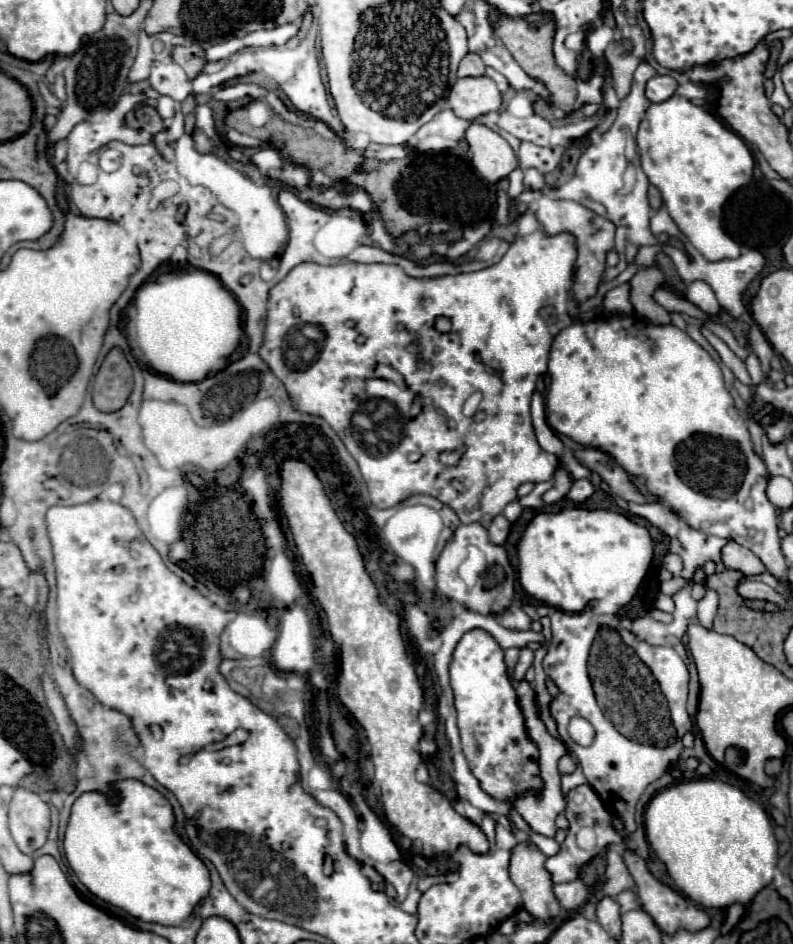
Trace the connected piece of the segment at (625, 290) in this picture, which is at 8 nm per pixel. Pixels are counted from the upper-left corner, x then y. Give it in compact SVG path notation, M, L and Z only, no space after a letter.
M620 284L612 290L606 292L604 296L604 308L614 312L614 314L632 314L632 304L630 304L630 286L628 284Z

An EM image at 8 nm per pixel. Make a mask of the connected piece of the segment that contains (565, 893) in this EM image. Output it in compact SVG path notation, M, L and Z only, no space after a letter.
M572 880L566 884L556 884L554 894L556 894L560 906L566 908L568 912L572 912L572 910L578 910L580 904L584 904L584 900L588 896L588 888L584 886L582 880Z

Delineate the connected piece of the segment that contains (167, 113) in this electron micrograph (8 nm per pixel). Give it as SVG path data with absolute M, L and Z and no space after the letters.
M160 96L158 102L156 102L156 110L158 110L158 114L160 114L164 120L166 120L166 118L172 118L174 112L176 112L176 102L174 102L172 98L168 98L168 96Z

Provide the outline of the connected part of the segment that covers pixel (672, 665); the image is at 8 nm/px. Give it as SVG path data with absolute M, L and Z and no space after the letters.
M626 640L630 648L638 654L638 658L652 670L660 690L664 692L672 716L672 724L676 728L676 736L682 738L692 730L692 720L686 712L686 696L688 696L688 668L684 660L668 646L650 646L638 640Z

